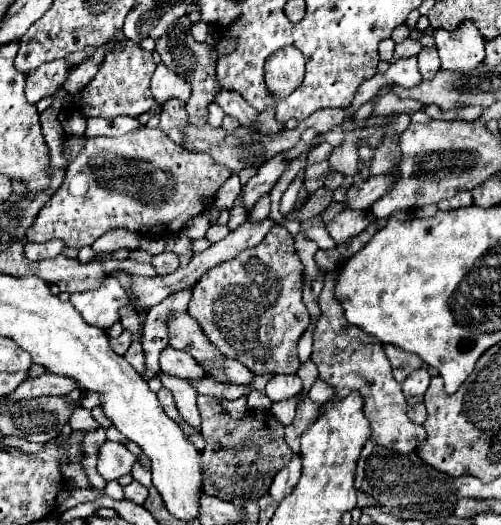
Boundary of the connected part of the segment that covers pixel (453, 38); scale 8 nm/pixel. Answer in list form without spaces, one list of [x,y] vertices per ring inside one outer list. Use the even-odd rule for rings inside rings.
[[[464,21],[460,29],[436,29],[434,39],[442,69],[472,71],[484,61],[484,37],[472,21]]]

